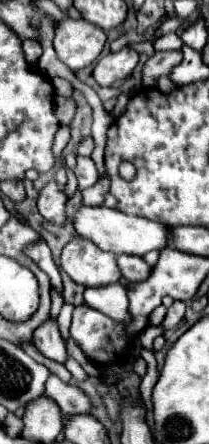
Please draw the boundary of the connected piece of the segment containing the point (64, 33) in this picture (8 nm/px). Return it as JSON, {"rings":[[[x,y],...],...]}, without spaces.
{"rings":[[[65,20],[55,26],[53,46],[59,60],[73,72],[89,66],[105,46],[105,30],[87,20]]]}

